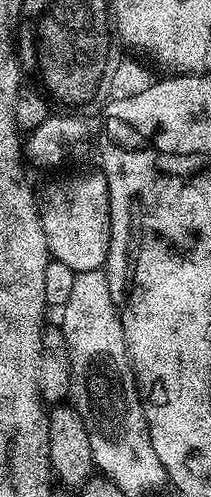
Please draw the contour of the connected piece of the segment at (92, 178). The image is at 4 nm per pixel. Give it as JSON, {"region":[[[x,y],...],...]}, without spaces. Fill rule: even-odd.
{"region":[[[103,173],[97,175],[76,175],[73,179],[64,179],[61,183],[52,183],[45,189],[38,203],[42,229],[46,233],[46,245],[53,260],[68,265],[73,271],[99,271],[110,259],[110,193],[108,177]]]}

